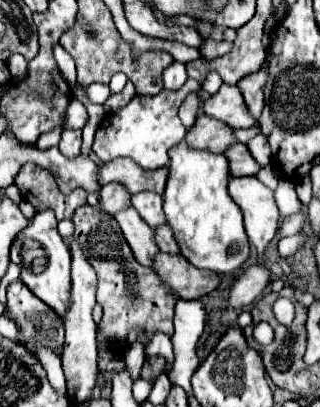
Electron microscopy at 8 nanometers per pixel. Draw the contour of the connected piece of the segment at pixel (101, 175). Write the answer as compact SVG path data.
M115 158L99 166L97 182L101 186L109 182L123 184L125 190L131 194L137 194L141 190L153 190L157 194L163 194L165 182L167 182L167 168L143 170L143 168L137 168L137 164L133 164L133 160L129 158Z

